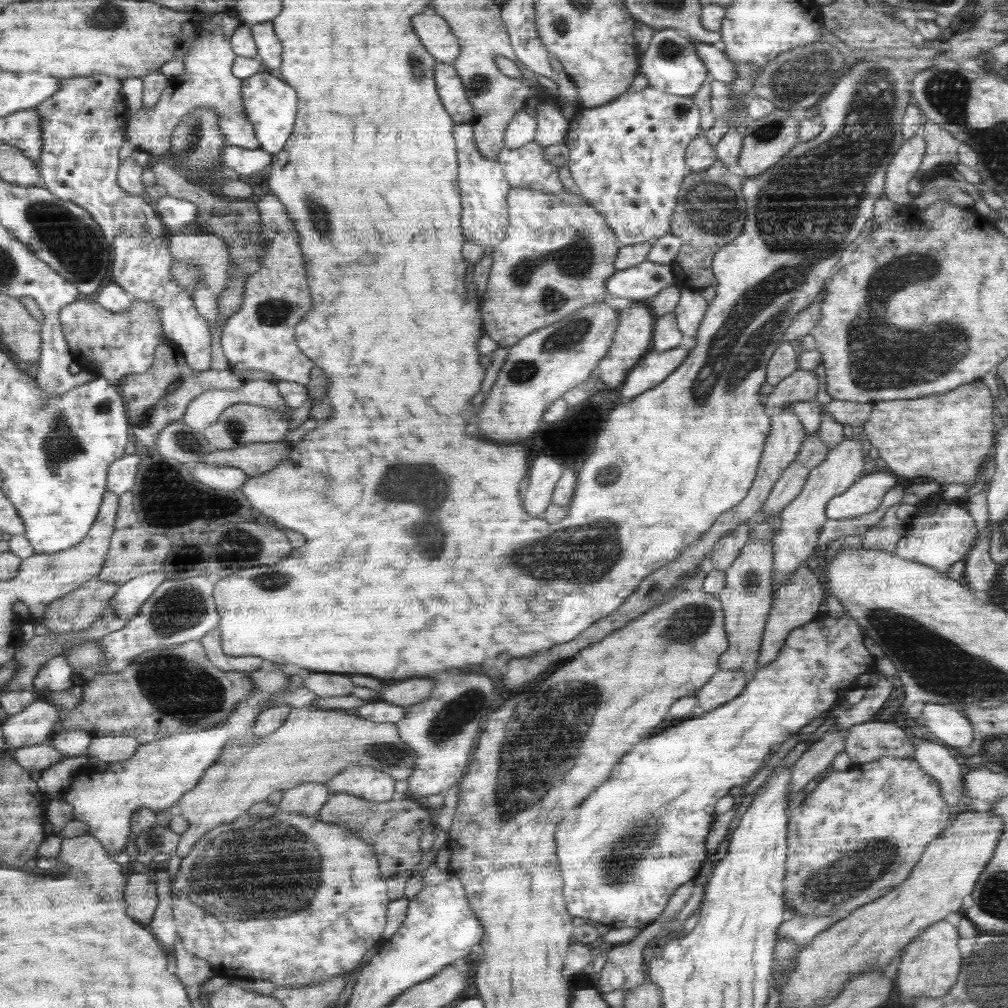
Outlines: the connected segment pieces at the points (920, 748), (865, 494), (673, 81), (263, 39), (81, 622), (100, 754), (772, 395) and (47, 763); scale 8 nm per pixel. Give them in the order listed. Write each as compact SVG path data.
M917 740L914 744L913 759L936 778L948 805L961 804L964 780L961 760L954 756L954 750L936 740Z
M874 471L832 498L827 506L827 518L836 520L868 514L882 505L884 495L894 486L894 475Z
M660 29L651 38L651 44L648 45L642 59L639 59L637 73L648 80L648 87L679 97L692 97L700 90L710 71L691 36L678 29Z
M264 21L251 25L251 31L257 46L257 56L262 60L263 66L272 70L280 69L282 65L283 48L272 21Z
M94 577L92 580L84 583L80 589L72 591L69 595L54 601L46 616L40 619L44 626L48 626L50 636L66 636L66 634L81 634L84 630L90 629L98 621L102 620L105 615L105 610L111 606L111 601L114 600L116 594L120 592L120 584L104 581L100 577Z
M128 735L94 737L85 758L94 756L109 764L120 762L132 758L141 745L143 743L138 738Z
M796 369L774 385L765 397L764 406L774 411L795 402L815 400L819 382L812 370Z
M49 742L17 749L15 759L24 767L30 770L39 770L43 772L60 764L62 760L69 758L66 753L60 752Z

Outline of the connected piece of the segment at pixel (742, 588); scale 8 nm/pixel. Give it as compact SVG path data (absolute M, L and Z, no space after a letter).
M748 538L746 545L740 549L738 558L725 570L726 585L718 592L718 597L723 602L730 648L719 658L719 667L722 670L756 673L756 660L759 660L763 633L766 632L771 605L774 604L774 558L772 539Z

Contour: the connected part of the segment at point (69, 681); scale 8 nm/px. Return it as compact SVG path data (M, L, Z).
M66 656L50 659L44 669L37 675L35 686L38 691L55 691L56 693L72 690L75 683L76 670L68 662Z

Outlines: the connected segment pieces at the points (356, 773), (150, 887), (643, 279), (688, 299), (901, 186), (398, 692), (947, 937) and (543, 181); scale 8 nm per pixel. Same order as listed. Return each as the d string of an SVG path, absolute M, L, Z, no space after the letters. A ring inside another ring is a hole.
M350 766L325 783L334 793L348 793L374 802L392 800L394 780L384 771L369 766Z
M133 873L127 888L128 914L149 925L160 906L156 882L148 874Z
M645 261L637 266L616 271L608 277L608 294L628 298L633 302L647 302L658 293L675 285L670 265Z
M681 290L680 300L673 311L680 333L688 338L696 337L700 322L708 310L708 301L696 290Z
M919 131L904 142L903 148L892 157L888 169L888 194L885 198L897 205L908 206L913 202L915 197L912 197L907 190L908 182L915 177L924 154L926 154L926 141Z
M410 678L410 680L402 680L402 682L388 686L384 692L380 692L378 699L395 706L408 708L426 700L430 692L432 692L432 680Z
M948 921L937 922L928 926L920 936L907 945L900 954L900 965L897 969L897 1000L905 1004L908 1000L920 995L943 997L952 985L959 980L960 950L958 950L958 932Z
M534 140L514 150L503 148L497 160L503 166L511 187L526 187L527 190L542 190L545 194L554 195L568 190L568 186L564 186L564 178L560 178L560 166L556 166L550 159L547 159L544 148L536 144Z

